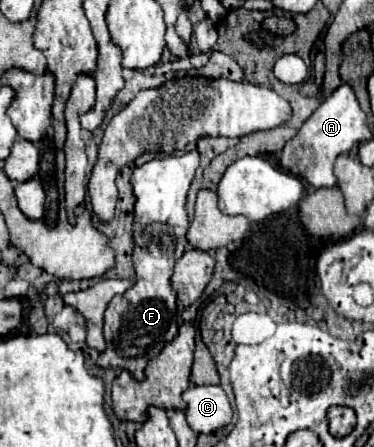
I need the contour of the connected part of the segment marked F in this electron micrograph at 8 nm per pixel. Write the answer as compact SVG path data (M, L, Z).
M199 153L155 157L133 171L135 193L135 223L133 223L133 261L137 283L111 299L105 311L105 341L107 349L99 355L99 367L127 369L137 381L145 379L147 363L177 335L177 291L171 285L175 263L187 249L189 217L185 211L187 191L199 167Z

